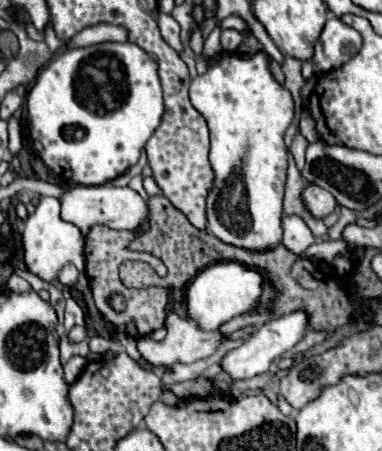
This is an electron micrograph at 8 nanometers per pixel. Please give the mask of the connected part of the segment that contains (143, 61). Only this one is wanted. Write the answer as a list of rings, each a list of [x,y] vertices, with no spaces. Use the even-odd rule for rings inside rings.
[[[105,42],[57,54],[47,64],[47,68],[39,72],[35,84],[27,92],[29,134],[35,152],[59,178],[85,186],[111,182],[127,172],[127,168],[137,164],[141,148],[161,124],[163,110],[165,106],[161,82],[157,76],[157,62],[139,46],[129,42]],[[97,54],[113,54],[121,64],[121,74],[125,74],[123,104],[117,104],[115,112],[107,116],[91,114],[83,104],[77,102],[75,94],[75,78],[79,74],[81,62]],[[75,128],[81,128],[85,132],[81,140],[75,140]]]

